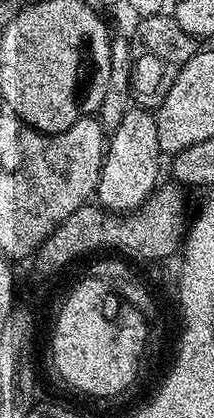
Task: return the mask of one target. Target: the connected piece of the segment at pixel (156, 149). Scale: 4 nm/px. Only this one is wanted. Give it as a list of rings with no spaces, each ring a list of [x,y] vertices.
[[[137,106],[127,108],[124,118],[113,125],[108,136],[102,172],[98,175],[97,203],[105,211],[115,214],[133,212],[140,207],[150,197],[150,193],[159,187],[158,159],[162,155],[155,113]]]

